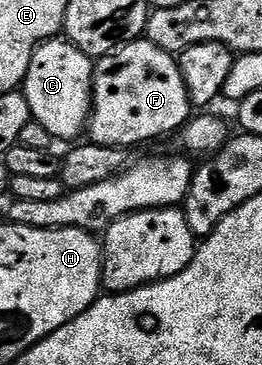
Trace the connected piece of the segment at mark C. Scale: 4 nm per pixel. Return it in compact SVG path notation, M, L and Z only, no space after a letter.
M65 37L50 39L47 43L40 44L32 53L32 61L28 65L26 80L22 82L20 90L28 101L31 120L44 125L44 129L48 129L51 140L74 139L70 141L78 141L83 138L90 121L94 102L94 64L95 60Z

